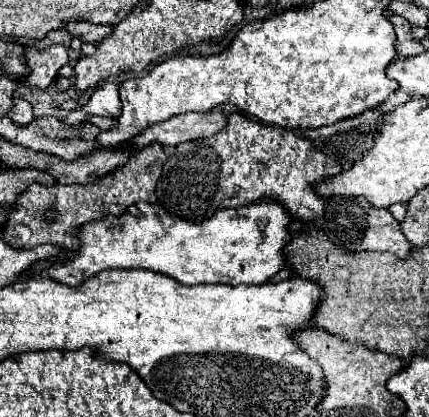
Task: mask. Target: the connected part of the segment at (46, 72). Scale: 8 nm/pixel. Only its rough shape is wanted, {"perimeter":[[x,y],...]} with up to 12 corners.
{"perimeter":[[62,44],[30,46],[30,74],[22,82],[44,90],[68,62]]}

